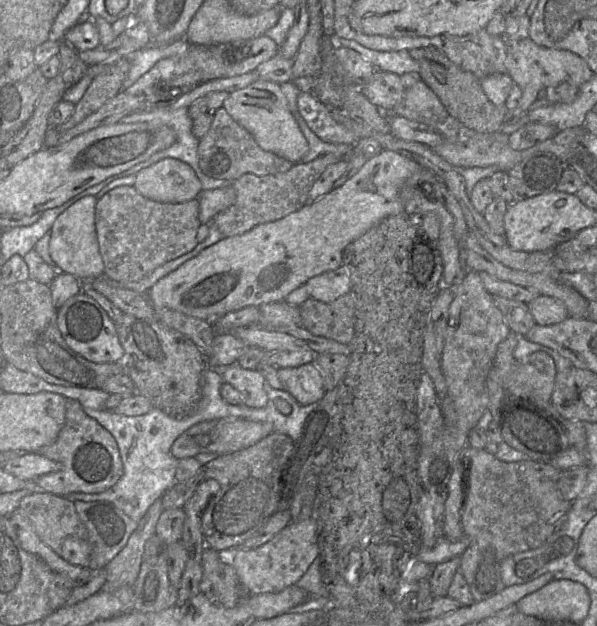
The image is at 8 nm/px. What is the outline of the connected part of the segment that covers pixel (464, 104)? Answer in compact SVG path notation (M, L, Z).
M434 47L411 49L409 54L420 65L421 80L436 94L453 118L479 133L501 131L507 109L495 106L488 99L481 87L481 80L456 66L443 52Z

